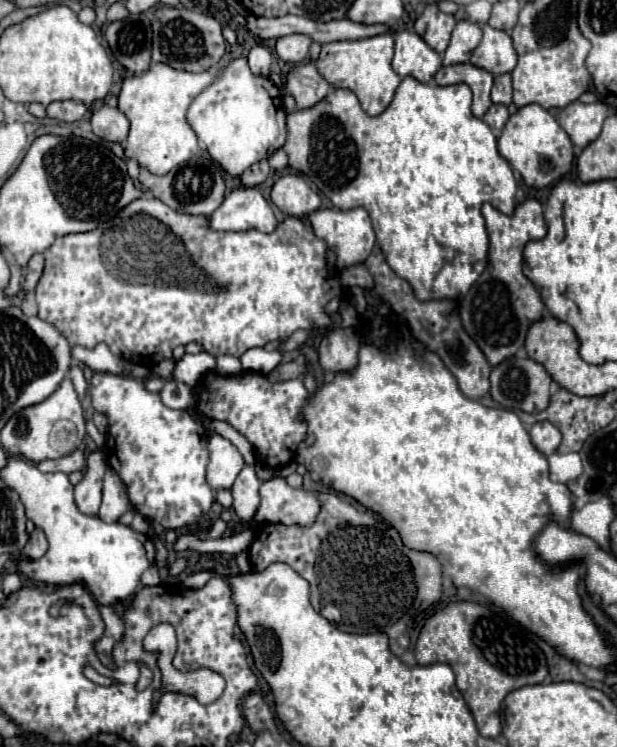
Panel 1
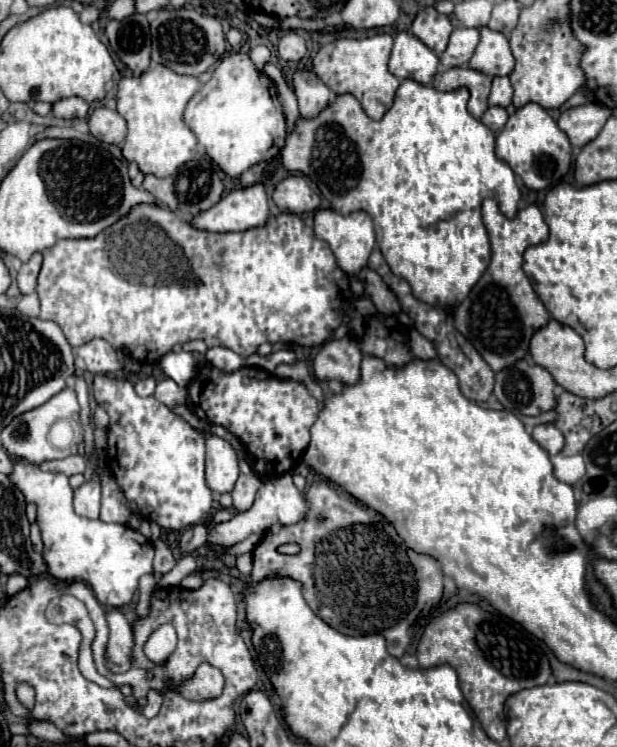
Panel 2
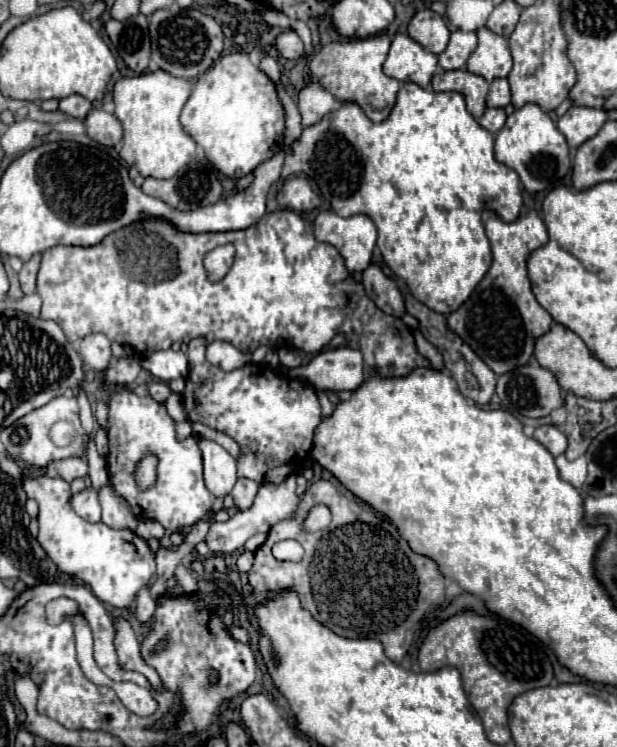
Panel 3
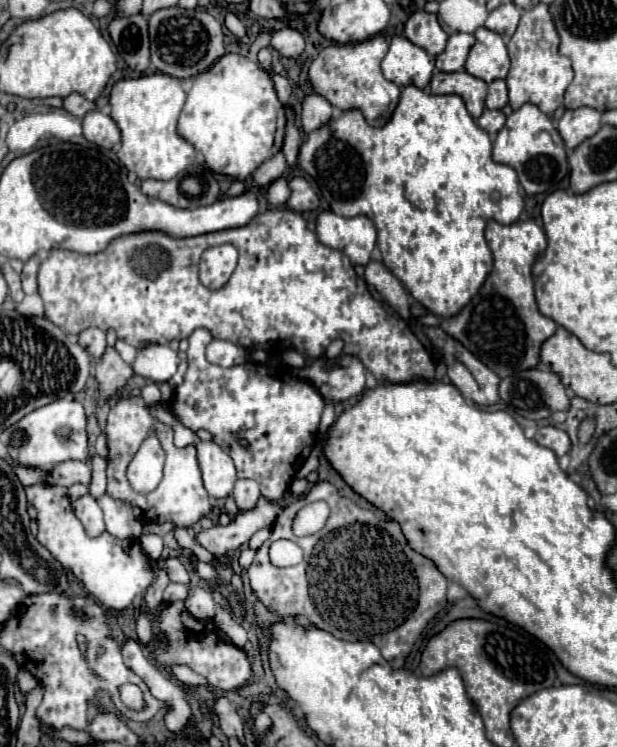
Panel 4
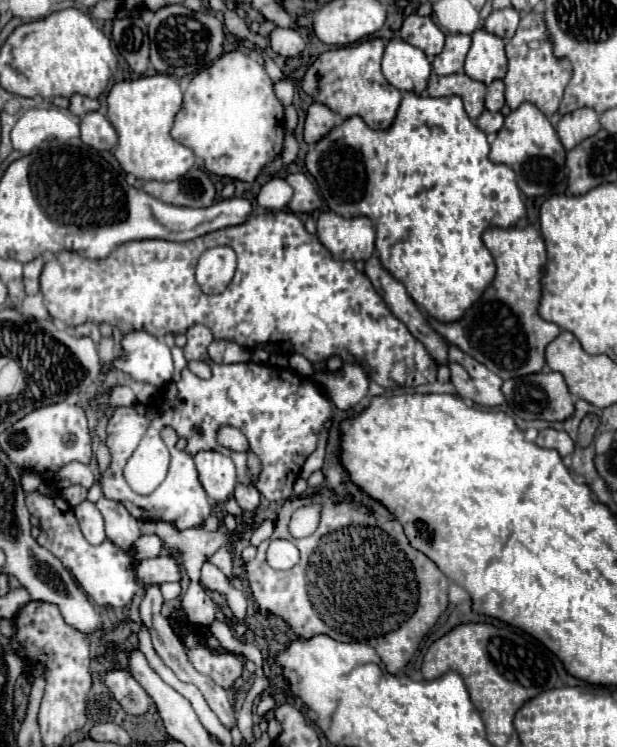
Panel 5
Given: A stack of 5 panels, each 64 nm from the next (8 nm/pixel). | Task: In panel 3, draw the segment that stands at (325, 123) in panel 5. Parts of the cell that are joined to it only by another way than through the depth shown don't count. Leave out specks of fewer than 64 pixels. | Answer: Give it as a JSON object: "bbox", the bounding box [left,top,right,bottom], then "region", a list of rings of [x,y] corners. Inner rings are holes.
{"bbox":[298,82,338,128],"region":[[[318,82],[308,84],[298,96],[298,110],[302,114],[302,126],[310,128],[318,124],[318,120],[330,114],[336,106],[338,102]]]}

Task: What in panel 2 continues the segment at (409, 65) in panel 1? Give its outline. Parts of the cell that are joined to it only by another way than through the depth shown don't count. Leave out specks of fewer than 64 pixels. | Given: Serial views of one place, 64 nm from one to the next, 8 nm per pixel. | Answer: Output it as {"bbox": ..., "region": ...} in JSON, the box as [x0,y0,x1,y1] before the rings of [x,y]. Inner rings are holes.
{"bbox":[388,32,438,86],"region":[[[398,32],[388,62],[388,70],[400,80],[416,80],[428,86],[438,70],[438,56],[414,34]]]}

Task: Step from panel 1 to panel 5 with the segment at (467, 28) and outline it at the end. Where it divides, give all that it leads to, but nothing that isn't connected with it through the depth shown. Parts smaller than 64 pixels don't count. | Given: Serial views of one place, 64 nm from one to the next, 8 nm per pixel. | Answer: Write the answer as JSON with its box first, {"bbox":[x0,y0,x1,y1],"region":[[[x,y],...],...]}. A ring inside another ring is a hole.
{"bbox":[432,34,470,76],"region":[[[448,34],[444,50],[432,62],[434,74],[448,76],[448,74],[462,72],[464,58],[466,58],[468,50],[470,50],[470,36],[466,36],[466,34]]]}

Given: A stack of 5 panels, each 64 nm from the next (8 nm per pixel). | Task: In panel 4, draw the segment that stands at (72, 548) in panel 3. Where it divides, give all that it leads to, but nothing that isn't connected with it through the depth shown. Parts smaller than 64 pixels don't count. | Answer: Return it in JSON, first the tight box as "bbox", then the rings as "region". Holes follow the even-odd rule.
{"bbox":[26,484,154,610],"region":[[[36,484],[26,488],[28,502],[38,512],[38,542],[50,550],[50,554],[70,570],[88,590],[94,600],[110,610],[124,610],[132,604],[134,596],[144,594],[154,582],[154,572],[148,558],[142,554],[138,540],[118,540],[104,532],[98,538],[88,538],[84,526],[74,516],[66,488]]]}

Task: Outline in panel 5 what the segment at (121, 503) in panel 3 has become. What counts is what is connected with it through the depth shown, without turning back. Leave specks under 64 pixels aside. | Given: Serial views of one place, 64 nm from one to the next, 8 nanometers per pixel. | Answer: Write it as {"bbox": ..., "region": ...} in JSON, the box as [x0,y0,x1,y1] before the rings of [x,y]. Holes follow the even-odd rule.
{"bbox":[96,496,140,548],"region":[[[104,496],[96,502],[96,508],[106,522],[106,536],[114,540],[114,544],[122,544],[122,548],[132,548],[132,544],[140,538],[138,520],[130,516],[120,502],[108,500]]]}

